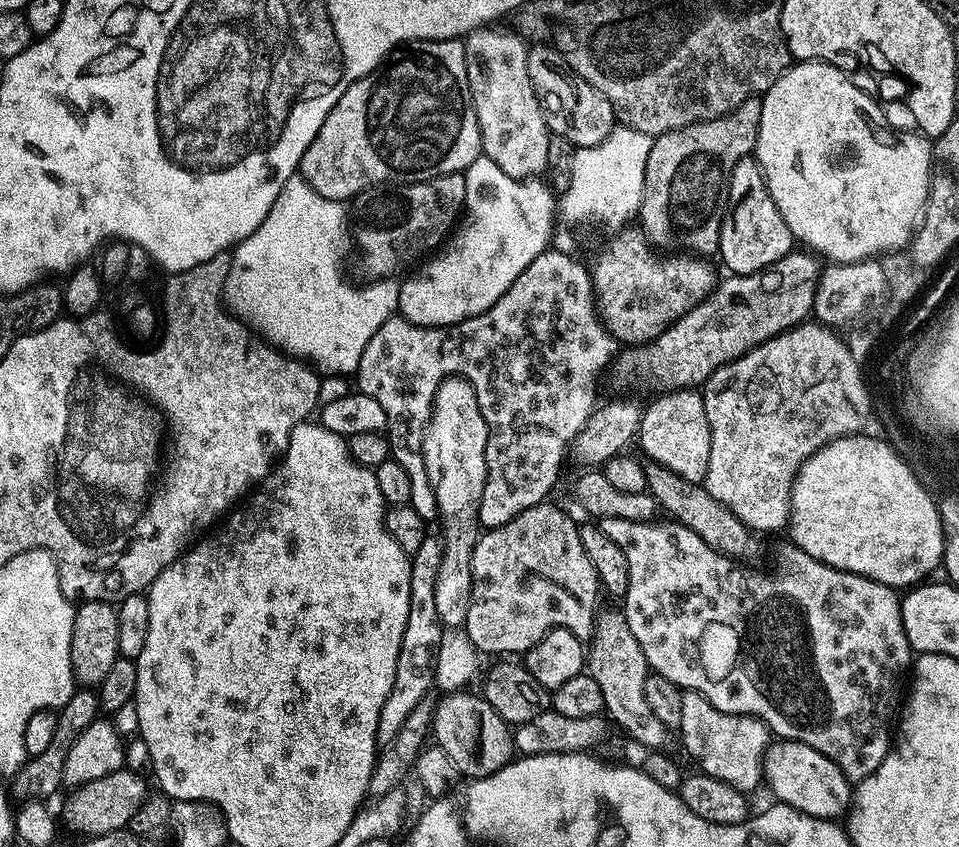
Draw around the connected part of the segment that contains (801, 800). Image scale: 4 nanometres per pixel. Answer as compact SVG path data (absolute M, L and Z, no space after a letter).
M780 738L775 742L768 744L762 759L762 780L766 786L768 783L769 790L776 795L775 799L808 816L836 818L840 811L841 815L845 811L846 801L837 799L834 794L839 779L836 769L839 766L817 748L812 748L797 738Z

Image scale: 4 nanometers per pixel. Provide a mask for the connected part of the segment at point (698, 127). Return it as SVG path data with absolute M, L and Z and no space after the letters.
M748 97L733 111L712 120L698 121L664 132L655 137L646 168L676 168L676 164L680 164L680 160L692 156L692 152L700 152L700 148L712 148L714 144L720 144L720 148L732 146L734 163L737 163L744 156L749 156L755 151L757 134L760 132L762 104L763 101L759 97Z

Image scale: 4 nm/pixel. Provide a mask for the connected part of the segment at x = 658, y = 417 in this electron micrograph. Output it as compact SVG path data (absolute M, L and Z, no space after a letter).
M682 388L679 392L665 391L640 417L638 442L649 452L655 463L674 470L686 482L703 485L710 462L710 422L699 391Z

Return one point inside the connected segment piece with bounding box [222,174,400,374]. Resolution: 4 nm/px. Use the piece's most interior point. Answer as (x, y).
(278, 282)

